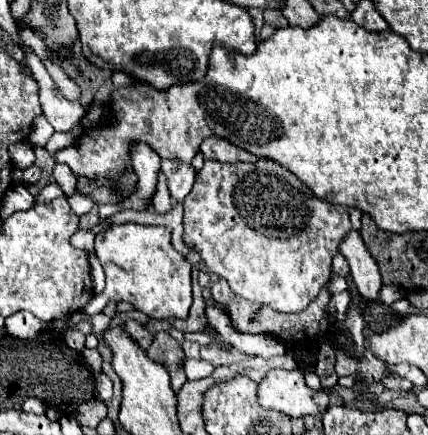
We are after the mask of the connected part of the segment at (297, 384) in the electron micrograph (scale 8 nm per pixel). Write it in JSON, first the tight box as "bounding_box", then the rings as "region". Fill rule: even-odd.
{"bounding_box":[257,369,329,417],"region":[[[271,369],[259,383],[257,401],[289,417],[305,417],[321,415],[329,405],[329,395],[309,389],[301,371]]]}

